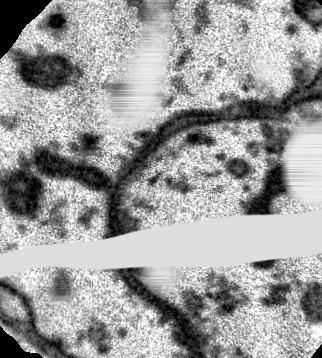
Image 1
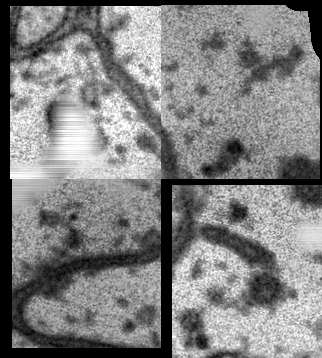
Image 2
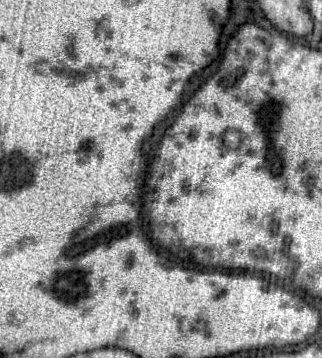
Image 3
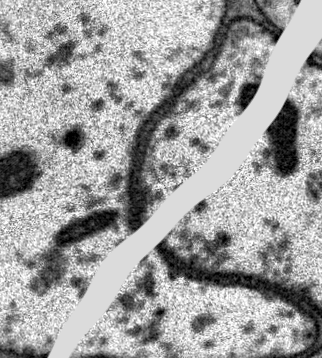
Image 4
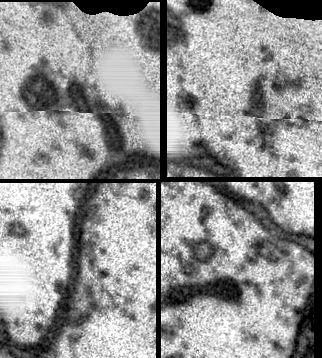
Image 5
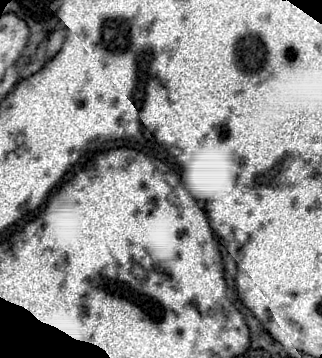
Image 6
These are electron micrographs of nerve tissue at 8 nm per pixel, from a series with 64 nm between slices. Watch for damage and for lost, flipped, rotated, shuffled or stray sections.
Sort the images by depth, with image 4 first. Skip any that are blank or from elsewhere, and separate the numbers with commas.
4, 2, 1, 3, 5, 6

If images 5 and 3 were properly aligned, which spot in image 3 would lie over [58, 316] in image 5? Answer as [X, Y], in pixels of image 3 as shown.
[292, 288]

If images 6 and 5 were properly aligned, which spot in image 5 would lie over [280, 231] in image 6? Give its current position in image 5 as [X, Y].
[311, 151]

